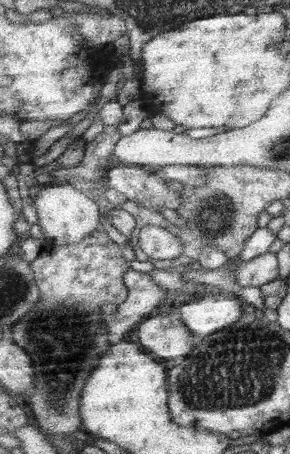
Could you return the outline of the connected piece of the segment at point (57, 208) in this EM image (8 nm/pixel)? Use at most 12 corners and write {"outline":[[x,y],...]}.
{"outline":[[73,185],[41,187],[33,204],[48,243],[104,232],[99,203]]}

